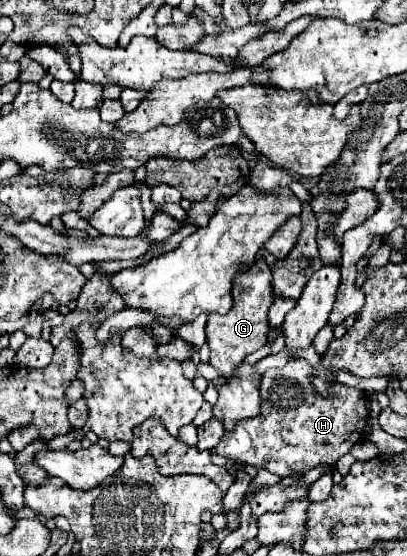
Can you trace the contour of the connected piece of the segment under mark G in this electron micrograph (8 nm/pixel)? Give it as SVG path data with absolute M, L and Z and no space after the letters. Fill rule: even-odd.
M257 260L247 272L237 274L233 282L233 308L227 314L209 314L207 318L207 344L211 348L211 366L225 378L243 362L245 356L259 350L267 342L269 322L267 310L271 306L271 268L265 260Z

